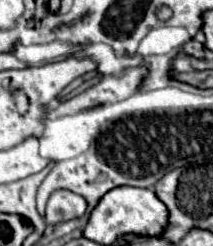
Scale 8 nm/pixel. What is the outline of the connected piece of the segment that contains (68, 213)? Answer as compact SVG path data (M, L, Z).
M57 190L51 194L47 202L45 222L49 226L57 226L61 222L69 222L73 218L81 218L87 214L87 200L79 198L79 194L69 190Z

